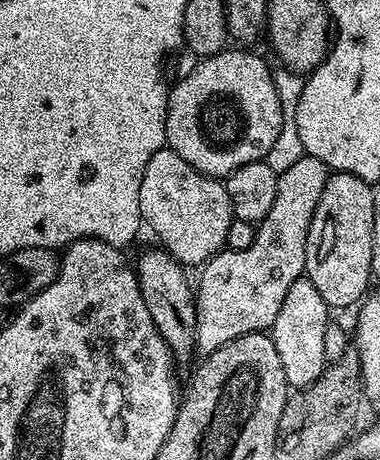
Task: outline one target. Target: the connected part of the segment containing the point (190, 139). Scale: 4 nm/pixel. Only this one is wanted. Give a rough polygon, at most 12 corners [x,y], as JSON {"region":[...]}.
{"region":[[244,47],[171,86],[167,148],[224,179],[265,160],[286,120]]}

